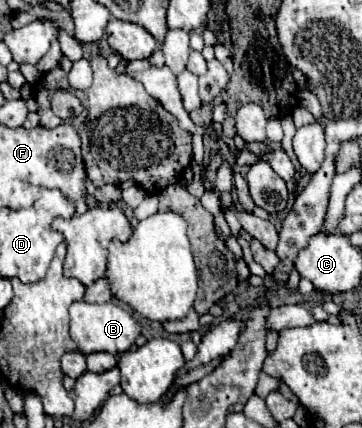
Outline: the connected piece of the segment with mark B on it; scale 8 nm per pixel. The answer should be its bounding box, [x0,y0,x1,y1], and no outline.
[70,302,140,356]

